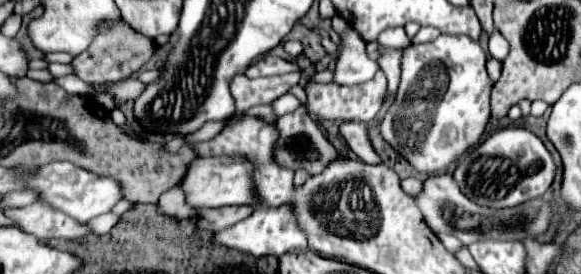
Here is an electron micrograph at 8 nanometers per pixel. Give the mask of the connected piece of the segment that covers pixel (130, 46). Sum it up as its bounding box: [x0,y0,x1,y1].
[70,18,156,84]

